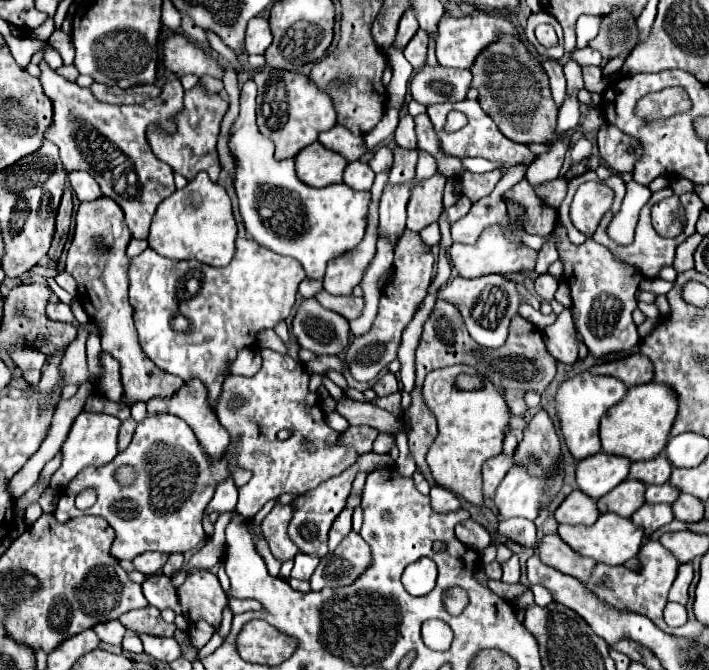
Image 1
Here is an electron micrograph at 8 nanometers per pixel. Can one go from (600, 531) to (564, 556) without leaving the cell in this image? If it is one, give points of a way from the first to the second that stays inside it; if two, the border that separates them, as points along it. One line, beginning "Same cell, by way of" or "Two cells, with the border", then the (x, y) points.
Two cells, with the border (558, 533), (561, 540), (573, 548), (575, 552), (578, 552), (578, 555), (584, 556), (586, 559), (592, 559), (596, 564)

